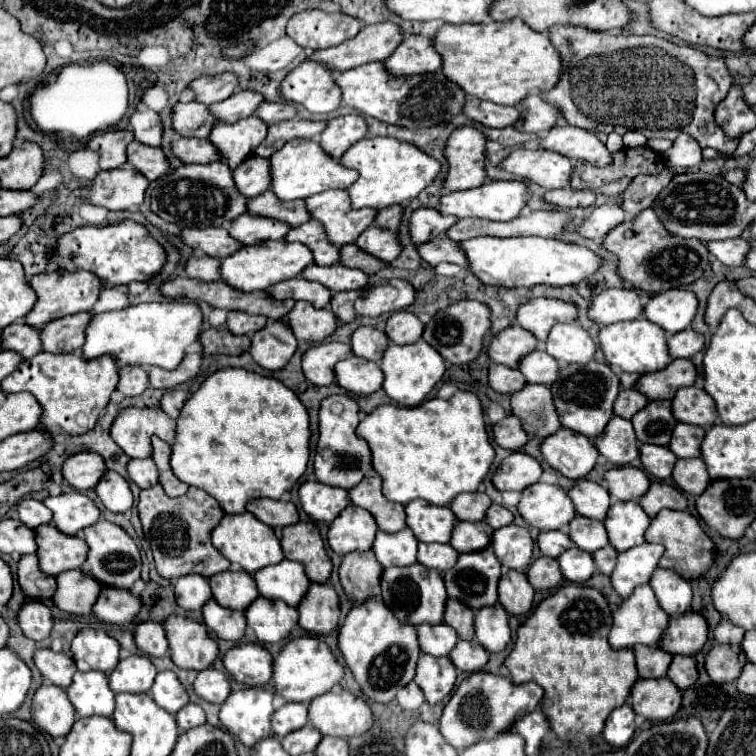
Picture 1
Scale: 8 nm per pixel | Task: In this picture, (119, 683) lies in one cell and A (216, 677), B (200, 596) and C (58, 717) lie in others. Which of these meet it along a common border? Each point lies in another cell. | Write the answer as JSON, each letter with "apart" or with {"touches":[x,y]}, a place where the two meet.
{"A":"apart","B":"apart","C":"apart"}

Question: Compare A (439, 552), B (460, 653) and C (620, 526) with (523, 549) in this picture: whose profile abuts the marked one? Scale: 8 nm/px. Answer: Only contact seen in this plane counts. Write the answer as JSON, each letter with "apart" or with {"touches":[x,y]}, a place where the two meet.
{"A":"apart","B":"apart","C":"apart"}

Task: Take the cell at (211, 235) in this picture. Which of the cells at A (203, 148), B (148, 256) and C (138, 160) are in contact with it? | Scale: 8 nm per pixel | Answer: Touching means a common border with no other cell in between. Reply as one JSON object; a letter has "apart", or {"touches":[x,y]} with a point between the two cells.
{"A":"apart","B":"apart","C":"apart"}

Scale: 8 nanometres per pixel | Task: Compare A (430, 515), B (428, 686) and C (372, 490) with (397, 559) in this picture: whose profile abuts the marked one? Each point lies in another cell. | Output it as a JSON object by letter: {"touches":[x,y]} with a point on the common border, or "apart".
{"A":{"touches":[413,534]},"B":"apart","C":{"touches":[392,532]}}

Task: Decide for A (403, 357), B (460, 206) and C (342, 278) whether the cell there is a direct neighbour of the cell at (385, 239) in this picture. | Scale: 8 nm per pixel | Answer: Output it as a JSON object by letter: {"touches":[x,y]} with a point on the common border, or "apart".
{"A":"apart","B":"apart","C":"apart"}

